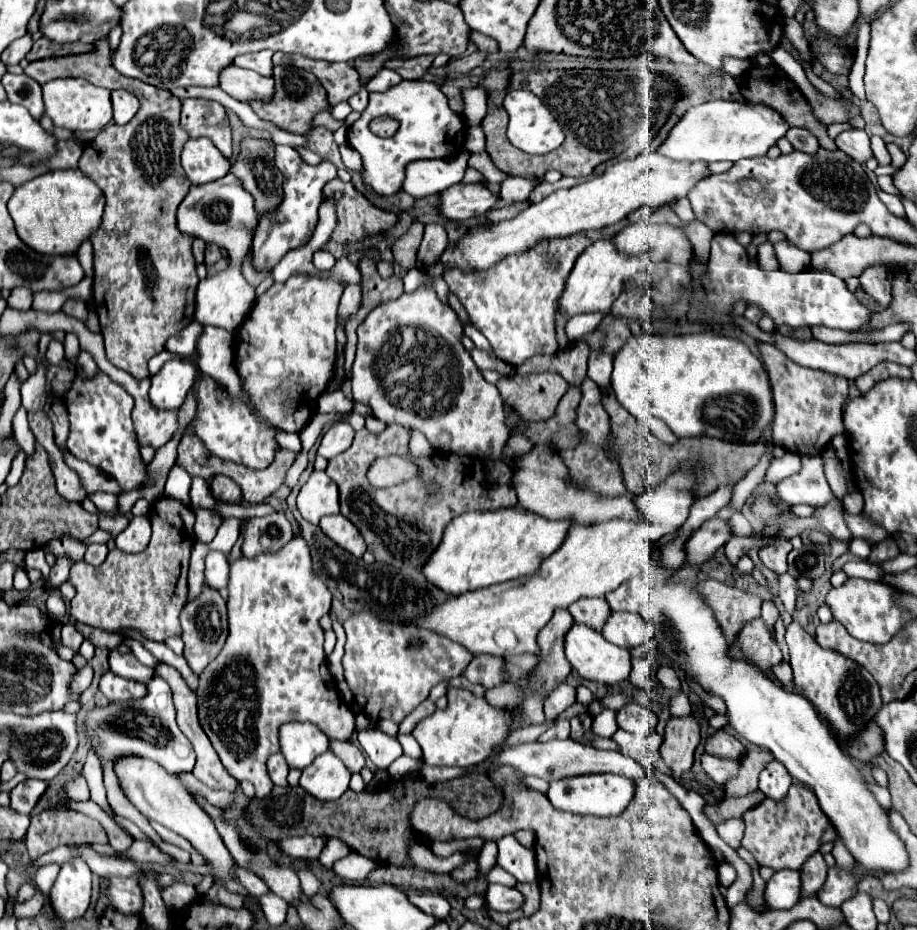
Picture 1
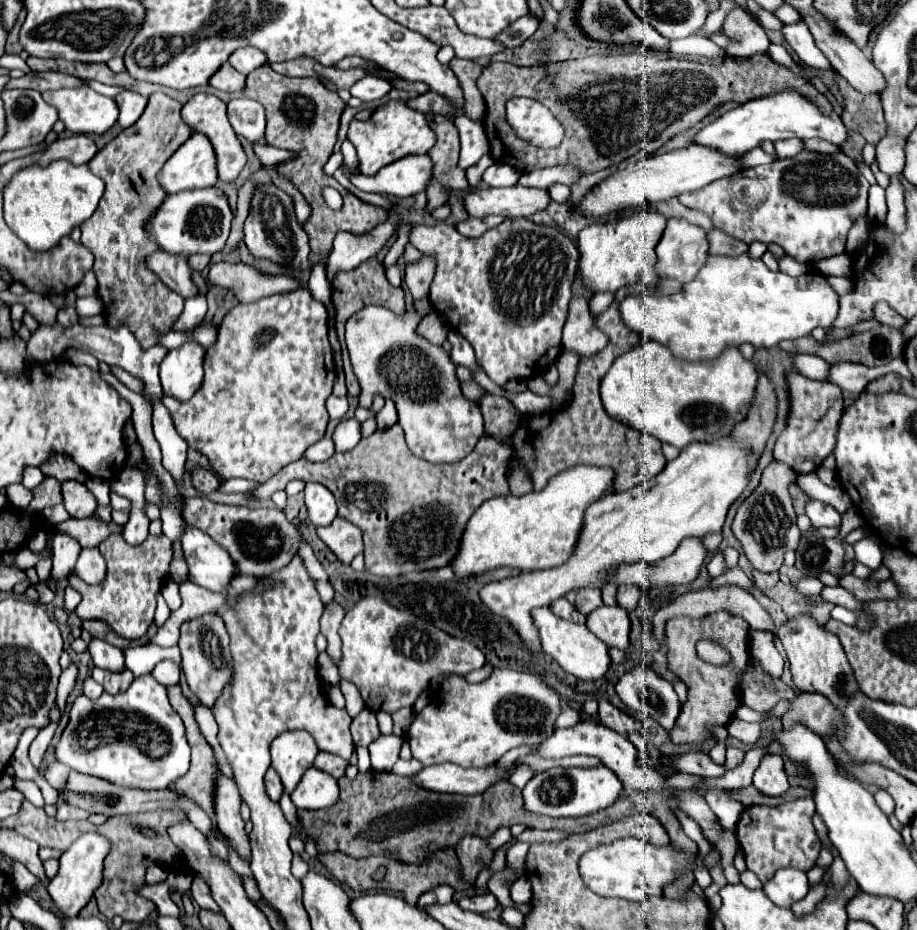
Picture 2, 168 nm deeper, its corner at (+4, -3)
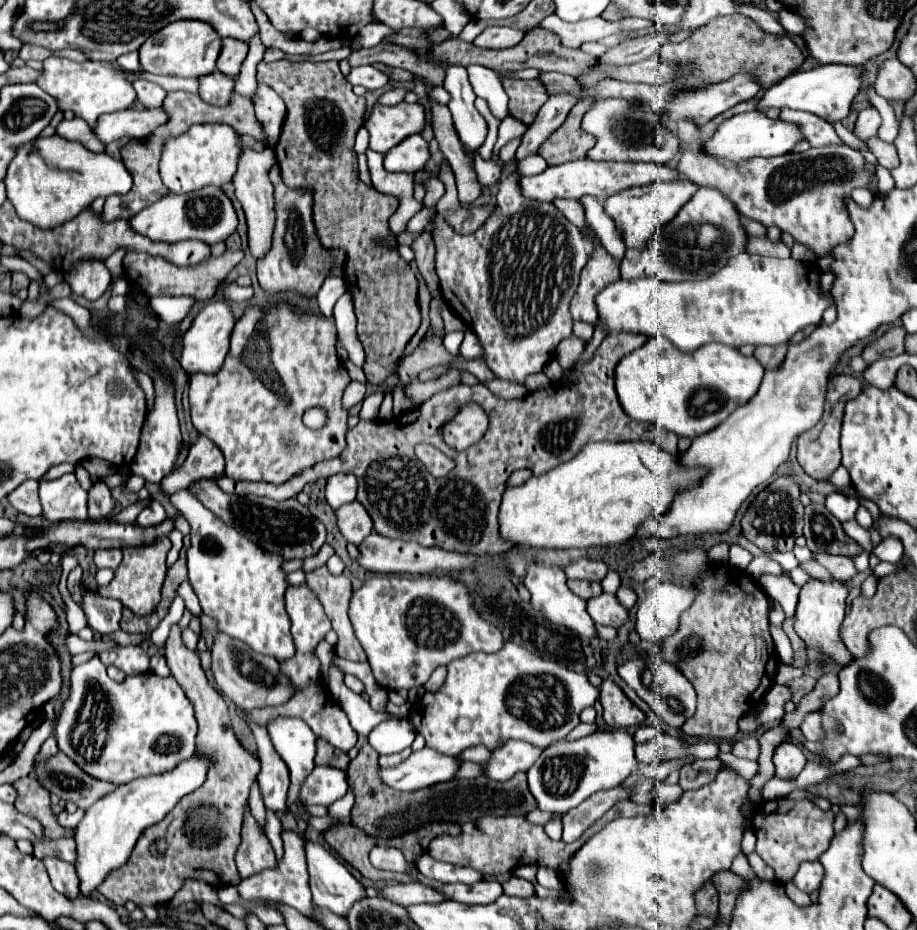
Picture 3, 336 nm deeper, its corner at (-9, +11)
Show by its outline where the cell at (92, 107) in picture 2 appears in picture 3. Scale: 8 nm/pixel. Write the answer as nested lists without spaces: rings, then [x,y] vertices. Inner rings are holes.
[[[48,57],[44,61],[44,75],[36,83],[46,93],[50,93],[52,97],[58,99],[58,105],[62,111],[66,111],[66,109],[74,111],[76,117],[86,119],[90,127],[94,125],[98,115],[128,109],[136,101],[136,91],[134,91],[132,83],[128,83],[122,77],[122,73],[114,71],[108,63],[100,63],[100,61],[76,63],[70,59]]]

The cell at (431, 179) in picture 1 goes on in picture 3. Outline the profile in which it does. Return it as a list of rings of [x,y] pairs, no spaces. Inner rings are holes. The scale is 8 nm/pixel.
[[[410,135],[408,141],[392,147],[384,157],[384,169],[396,173],[416,173],[430,159],[428,141],[422,135]]]

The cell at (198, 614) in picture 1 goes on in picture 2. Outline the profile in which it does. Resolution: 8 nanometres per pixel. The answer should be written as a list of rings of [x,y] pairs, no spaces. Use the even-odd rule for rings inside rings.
[[[205,613],[199,619],[185,621],[181,625],[181,639],[179,639],[179,649],[183,657],[183,673],[187,677],[189,689],[197,695],[197,699],[207,705],[209,709],[215,707],[217,699],[221,697],[223,689],[231,683],[235,669],[233,669],[233,659],[229,651],[229,633],[225,629],[225,623],[219,615]]]

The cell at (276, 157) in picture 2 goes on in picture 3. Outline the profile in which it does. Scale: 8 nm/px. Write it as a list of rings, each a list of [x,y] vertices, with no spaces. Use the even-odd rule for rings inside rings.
[[[260,85],[254,109],[256,109],[256,119],[264,129],[264,137],[268,137],[268,149],[274,149],[286,113],[284,101],[272,89],[268,89],[268,85]]]

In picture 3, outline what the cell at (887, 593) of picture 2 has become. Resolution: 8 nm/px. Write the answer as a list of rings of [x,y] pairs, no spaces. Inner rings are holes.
[[[818,553],[818,555],[814,555],[816,557],[816,561],[820,563],[820,565],[824,565],[832,575],[834,575],[834,579],[838,579],[838,581],[850,581],[852,577],[856,577],[858,575],[858,571],[856,571],[856,567],[854,567],[854,561],[852,559],[848,559],[848,557],[842,557],[842,555],[828,555],[828,553]]]

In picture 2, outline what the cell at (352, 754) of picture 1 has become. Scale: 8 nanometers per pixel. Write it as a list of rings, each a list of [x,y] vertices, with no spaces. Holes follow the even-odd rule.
[[[319,751],[319,755],[315,757],[315,763],[313,763],[315,769],[319,771],[325,771],[329,775],[333,775],[335,779],[343,777],[345,773],[345,767],[347,767],[347,761],[345,759],[339,759],[335,755],[327,755],[327,751]]]

